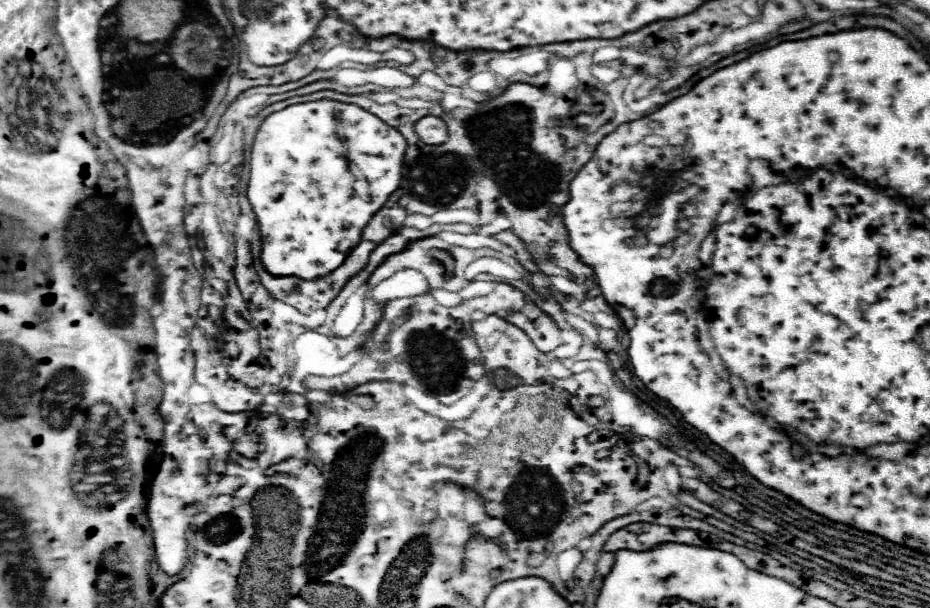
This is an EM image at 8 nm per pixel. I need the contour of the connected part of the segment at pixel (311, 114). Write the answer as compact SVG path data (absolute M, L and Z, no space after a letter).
M320 99L290 105L268 115L252 145L248 183L248 201L260 225L260 259L266 271L274 277L294 275L310 281L338 269L360 243L362 231L374 213L400 187L404 151L406 139L394 127L358 105Z

